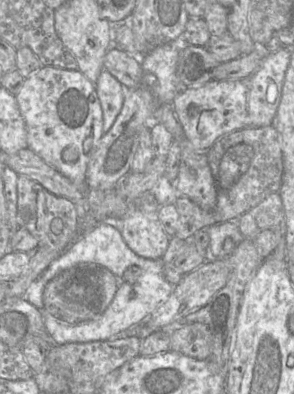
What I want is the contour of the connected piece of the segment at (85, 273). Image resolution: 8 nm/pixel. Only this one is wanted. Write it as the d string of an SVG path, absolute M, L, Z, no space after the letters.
M96 263L77 264L57 274L44 288L44 309L69 324L92 320L101 314L98 299L98 267Z

